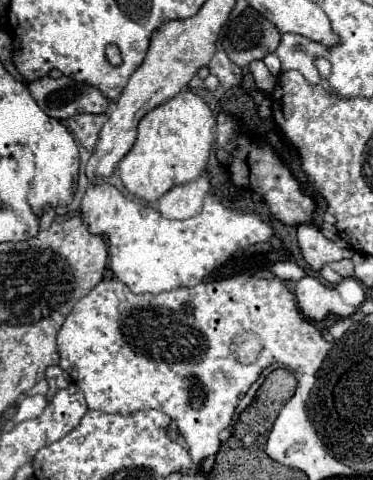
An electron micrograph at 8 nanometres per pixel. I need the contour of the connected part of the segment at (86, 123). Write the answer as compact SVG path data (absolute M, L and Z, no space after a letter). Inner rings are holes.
M75 114L67 120L69 130L75 136L75 140L89 152L93 152L99 132L105 122L107 122L105 114Z

